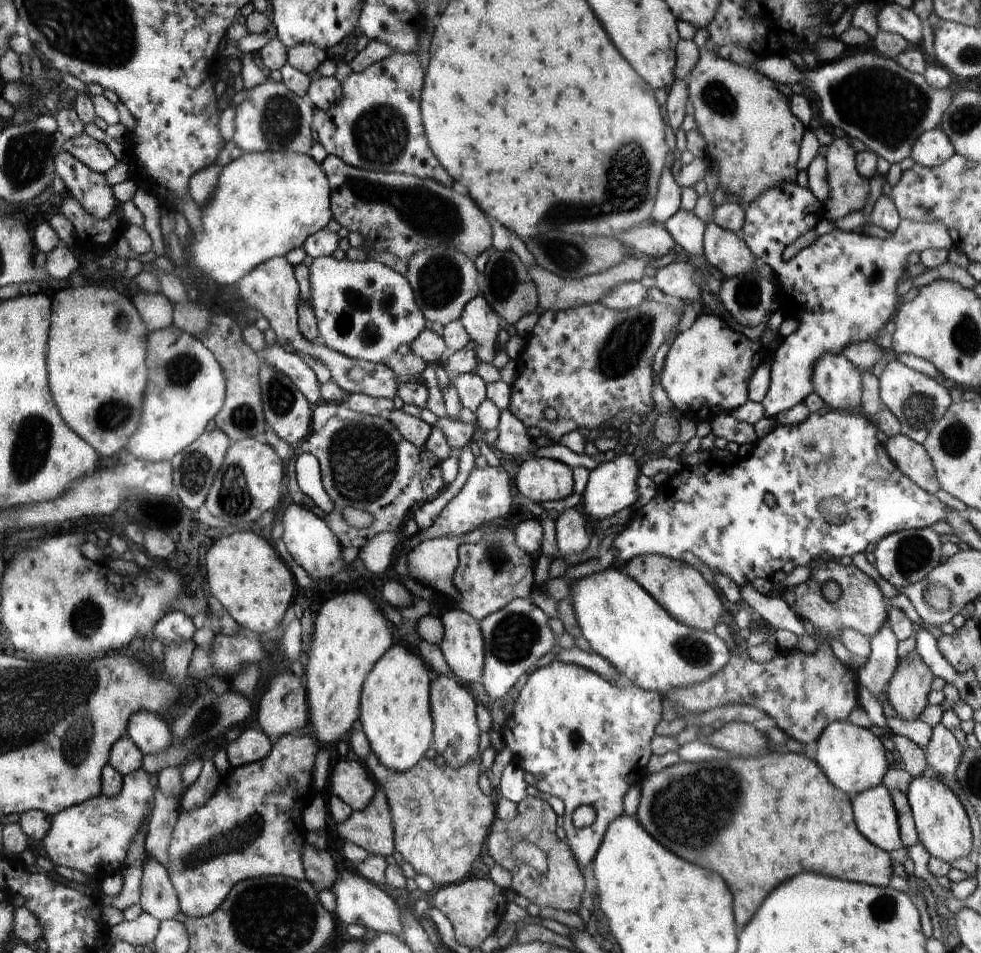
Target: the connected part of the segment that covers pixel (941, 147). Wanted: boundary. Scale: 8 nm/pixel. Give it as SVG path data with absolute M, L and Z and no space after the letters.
M933 129L916 138L910 157L926 168L941 166L950 156L957 154L954 146L941 130Z

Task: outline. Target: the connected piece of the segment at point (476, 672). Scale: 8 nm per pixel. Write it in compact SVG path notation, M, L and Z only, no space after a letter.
M460 610L446 611L441 617L444 635L440 646L444 661L462 678L465 686L480 682L484 673L484 640L479 622Z

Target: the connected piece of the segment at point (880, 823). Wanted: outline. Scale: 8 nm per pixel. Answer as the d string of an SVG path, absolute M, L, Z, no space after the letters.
M883 785L875 788L864 790L860 794L850 794L850 803L852 804L854 822L858 831L868 842L882 850L890 853L902 847L900 837L900 828L898 824L898 814L888 788Z

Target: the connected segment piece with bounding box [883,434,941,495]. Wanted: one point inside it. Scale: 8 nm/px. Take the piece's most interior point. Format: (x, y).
(909, 457)

